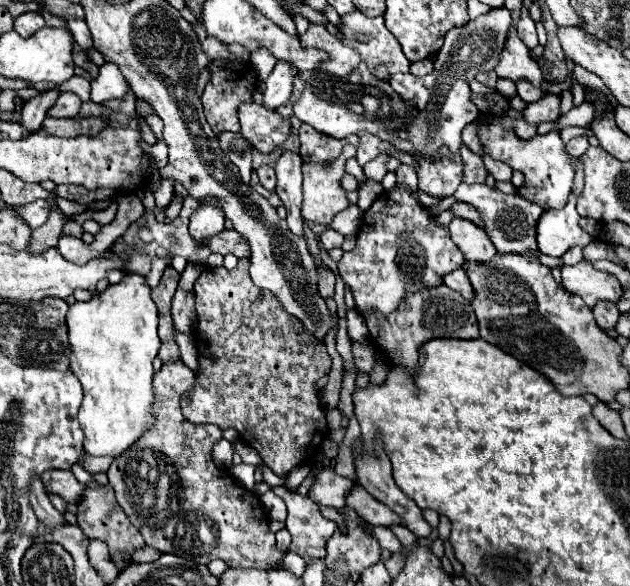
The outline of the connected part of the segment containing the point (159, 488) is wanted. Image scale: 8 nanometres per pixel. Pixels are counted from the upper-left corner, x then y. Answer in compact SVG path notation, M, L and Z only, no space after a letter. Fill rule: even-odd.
M168 361L154 375L154 405L152 413L156 423L144 433L122 457L116 457L106 471L108 481L116 487L118 505L124 509L132 525L140 531L146 545L156 547L162 553L172 553L194 561L198 565L208 565L212 559L222 559L228 567L256 567L256 569L278 569L284 559L282 551L276 547L274 533L268 529L268 521L262 517L258 507L250 507L250 491L232 483L230 477L222 479L222 469L212 461L212 447L222 439L218 425L194 425L186 421L180 413L180 397L194 385L194 371L182 361Z

